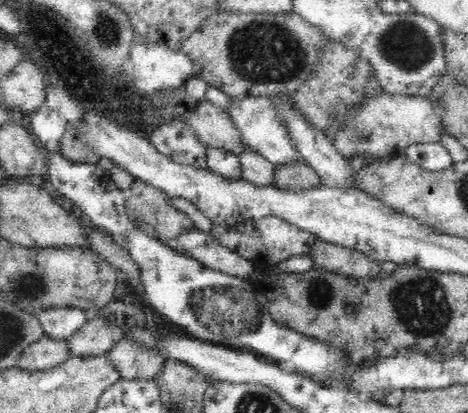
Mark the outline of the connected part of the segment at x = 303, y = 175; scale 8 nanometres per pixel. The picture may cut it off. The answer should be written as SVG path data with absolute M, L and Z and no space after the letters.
M300 159L293 164L277 166L273 172L273 184L280 190L299 192L318 188L321 181L313 167Z

